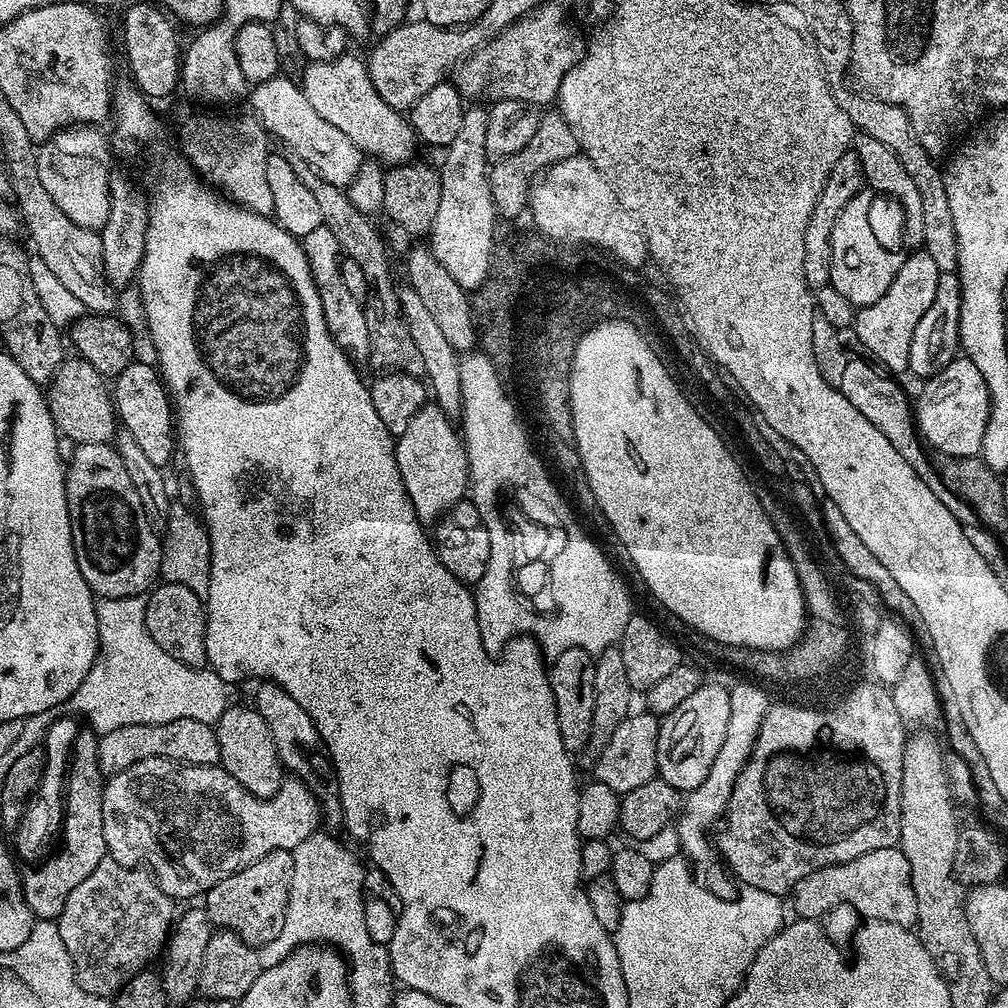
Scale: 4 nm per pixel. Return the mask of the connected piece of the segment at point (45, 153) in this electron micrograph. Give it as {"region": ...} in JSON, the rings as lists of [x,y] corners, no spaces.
{"region":[[[73,126],[63,128],[55,132],[49,140],[43,141],[37,147],[38,175],[42,178],[42,186],[50,193],[50,198],[58,202],[58,207],[64,211],[70,222],[78,222],[91,232],[99,232],[106,226],[106,218],[110,218],[110,182],[109,176],[114,171],[112,165],[112,152],[108,149],[108,140],[100,133],[101,129],[96,126]]]}

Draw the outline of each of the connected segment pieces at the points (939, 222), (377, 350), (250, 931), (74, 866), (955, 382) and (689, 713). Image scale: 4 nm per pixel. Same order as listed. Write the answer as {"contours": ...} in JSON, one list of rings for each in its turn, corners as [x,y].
{"contours":[[[[837,91],[838,106],[842,106],[846,118],[850,118],[852,125],[859,131],[870,134],[870,138],[878,138],[882,146],[890,146],[890,150],[894,150],[898,162],[902,162],[906,174],[910,174],[910,179],[922,198],[923,251],[928,252],[930,258],[934,258],[940,272],[955,272],[958,262],[958,238],[954,234],[954,218],[950,218],[950,201],[946,198],[946,186],[937,161],[924,149],[922,142],[918,142],[910,126],[910,118],[906,118],[906,110],[877,100],[863,91],[855,91]]],[[[289,155],[288,161],[298,174],[302,186],[314,194],[314,202],[318,202],[318,215],[323,224],[338,238],[340,250],[344,256],[354,258],[358,266],[362,266],[362,274],[366,274],[368,283],[368,299],[364,304],[366,330],[370,330],[371,363],[377,364],[377,369],[405,372],[411,376],[424,376],[422,354],[418,354],[418,346],[414,346],[414,338],[410,338],[410,326],[406,326],[406,318],[402,314],[398,284],[392,281],[392,270],[388,266],[389,253],[382,239],[381,233],[372,229],[372,224],[365,213],[357,210],[350,202],[350,198],[338,186],[327,184],[317,172],[302,158]]],[[[289,849],[274,850],[258,862],[222,878],[203,897],[202,904],[217,929],[236,933],[246,943],[259,946],[278,938],[286,918],[288,891],[292,885],[294,862]]],[[[84,730],[79,733],[75,747],[71,751],[70,767],[67,769],[66,799],[64,800],[64,817],[62,827],[62,839],[60,849],[53,851],[39,866],[33,867],[33,872],[24,872],[22,883],[26,906],[30,906],[33,917],[36,920],[57,921],[62,914],[62,906],[66,906],[66,898],[70,898],[70,890],[78,886],[78,882],[84,881],[87,876],[94,874],[98,862],[106,858],[108,847],[102,830],[102,794],[106,777],[100,771],[100,741],[97,733]]],[[[960,354],[923,384],[920,397],[914,400],[914,423],[923,443],[942,455],[979,457],[990,414],[990,394],[978,366]]],[[[701,683],[700,688],[683,699],[660,720],[656,770],[659,779],[670,782],[677,792],[687,794],[706,782],[710,766],[714,766],[722,742],[726,742],[726,726],[730,723],[730,694],[725,685]]]]}

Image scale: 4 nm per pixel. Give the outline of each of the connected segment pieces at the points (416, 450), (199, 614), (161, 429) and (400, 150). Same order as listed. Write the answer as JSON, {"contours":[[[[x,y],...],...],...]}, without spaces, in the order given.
{"contours":[[[[425,402],[410,418],[406,434],[395,437],[396,461],[402,474],[402,482],[420,523],[435,525],[444,513],[451,510],[459,500],[465,499],[470,488],[468,478],[468,455],[464,449],[461,433],[452,429],[453,421],[435,402]]],[[[160,582],[147,593],[146,602],[146,630],[150,630],[150,638],[170,654],[170,658],[178,658],[191,668],[201,669],[208,664],[206,654],[206,626],[208,625],[208,613],[205,601],[190,590],[189,587],[180,584]]],[[[133,362],[126,366],[126,370],[122,370],[122,374],[114,377],[114,407],[119,423],[130,430],[134,442],[138,442],[139,448],[146,453],[146,458],[150,458],[154,466],[164,470],[172,460],[172,452],[174,456],[178,448],[174,431],[174,409],[159,371],[149,364]]],[[[345,54],[336,60],[327,60],[326,62],[313,60],[303,66],[305,67],[304,77],[299,77],[298,83],[307,101],[310,102],[310,106],[314,106],[314,111],[320,117],[326,118],[326,122],[330,122],[330,126],[338,126],[338,130],[342,130],[342,134],[346,134],[346,138],[350,138],[350,142],[354,142],[354,146],[358,146],[361,153],[368,155],[369,152],[372,155],[369,157],[388,166],[407,164],[415,157],[412,155],[416,152],[418,137],[416,131],[412,129],[409,117],[403,111],[389,106],[378,94],[368,73],[367,63],[363,59],[359,60],[356,56]]]]}

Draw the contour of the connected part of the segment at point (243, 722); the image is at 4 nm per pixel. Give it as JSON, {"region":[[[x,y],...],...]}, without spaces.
{"region":[[[230,706],[220,715],[214,727],[220,747],[219,767],[225,768],[231,776],[238,778],[241,786],[258,798],[271,800],[274,794],[278,794],[286,779],[286,769],[274,746],[274,738],[270,738],[270,726],[262,722],[262,714],[258,714],[252,706]]]}

